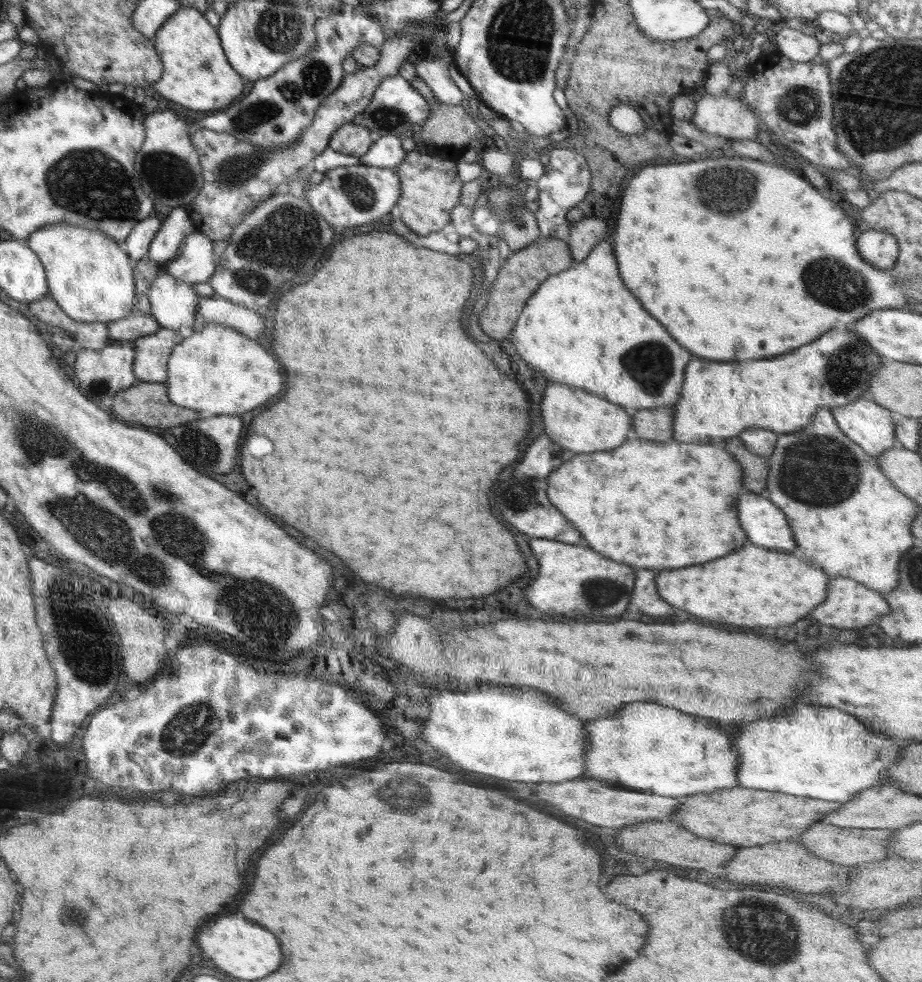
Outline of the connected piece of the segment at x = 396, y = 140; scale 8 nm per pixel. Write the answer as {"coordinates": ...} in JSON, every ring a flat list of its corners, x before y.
{"coordinates":[[388,134,368,148,368,152,360,157,360,164,380,168,396,168,404,162,406,151,402,149,400,136]]}

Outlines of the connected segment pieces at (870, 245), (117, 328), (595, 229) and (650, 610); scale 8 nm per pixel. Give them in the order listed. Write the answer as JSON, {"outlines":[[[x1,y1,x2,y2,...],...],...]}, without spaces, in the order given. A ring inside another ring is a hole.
{"outlines":[[[869,229,860,234,856,247,868,263,874,263,880,269,893,267,900,254,898,239,892,233,876,229]],[[136,309,126,318,107,323,110,329,110,342,133,341,144,335,155,333,160,323,151,314]],[[600,218,584,219,574,224,567,243,574,262,583,261,598,243,604,241,607,230,608,225]],[[652,570,636,572,635,580,630,603,636,604,638,610,642,610,644,614,650,614,650,616,666,616,666,614,676,612,674,606,658,595,656,574,652,574]]]}

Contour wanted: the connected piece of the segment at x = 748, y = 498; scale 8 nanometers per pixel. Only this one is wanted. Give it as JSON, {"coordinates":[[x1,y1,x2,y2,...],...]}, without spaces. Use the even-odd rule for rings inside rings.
{"coordinates":[[740,494,738,520,746,531,747,542,778,551,794,551,792,527,780,508,766,494]]}

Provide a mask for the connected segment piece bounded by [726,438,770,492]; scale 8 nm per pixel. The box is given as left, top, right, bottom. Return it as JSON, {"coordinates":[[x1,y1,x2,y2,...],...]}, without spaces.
{"coordinates":[[732,438,726,448,736,456,736,461,738,461,740,467,742,467,744,488,748,488,748,490,752,490,752,492,765,491,770,460,752,454,738,438,736,438,736,440]]}

